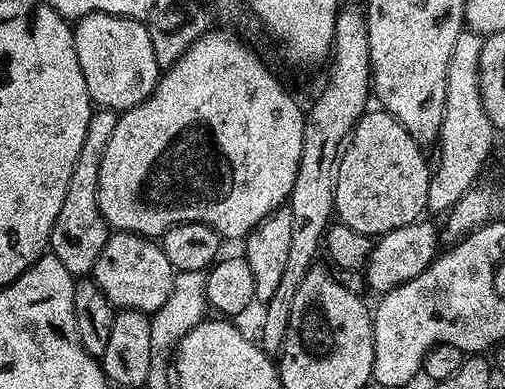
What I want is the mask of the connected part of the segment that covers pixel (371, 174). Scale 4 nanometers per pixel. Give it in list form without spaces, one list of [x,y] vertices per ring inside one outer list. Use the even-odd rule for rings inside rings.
[[[369,110],[352,129],[336,165],[336,189],[334,202],[335,215],[339,223],[350,226],[350,230],[358,230],[369,238],[379,238],[390,230],[398,230],[398,226],[406,226],[410,222],[421,219],[427,209],[427,188],[430,177],[430,160],[424,157],[425,149],[390,113],[383,110]]]

